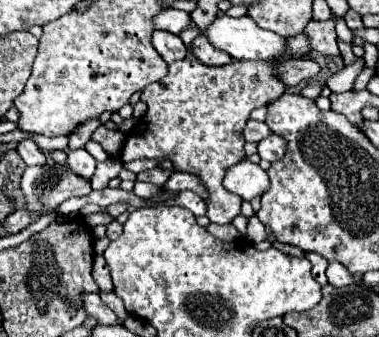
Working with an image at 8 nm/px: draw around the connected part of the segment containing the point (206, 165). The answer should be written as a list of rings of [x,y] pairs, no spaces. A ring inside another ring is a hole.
[[[298,33],[286,41],[286,51],[268,61],[232,59],[222,67],[206,67],[194,59],[168,65],[168,75],[162,81],[150,83],[140,101],[148,105],[146,115],[126,137],[122,147],[122,163],[134,159],[164,159],[168,157],[178,171],[194,173],[210,189],[208,219],[212,223],[230,223],[240,213],[242,199],[222,187],[224,169],[244,159],[242,129],[250,119],[250,111],[278,99],[286,83],[274,71],[280,63],[304,57],[310,51],[306,33]]]

